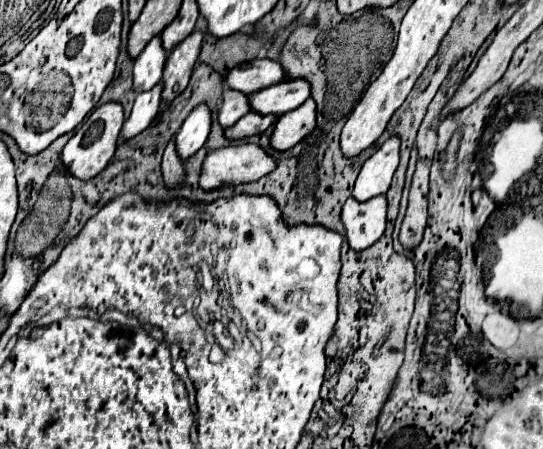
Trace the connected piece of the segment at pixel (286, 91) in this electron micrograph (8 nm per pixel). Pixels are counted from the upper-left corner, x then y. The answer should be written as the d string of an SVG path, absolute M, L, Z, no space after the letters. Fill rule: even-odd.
M296 79L292 83L276 83L272 87L260 89L248 97L250 109L260 115L282 115L284 111L292 111L300 107L310 97L310 87L304 79Z

